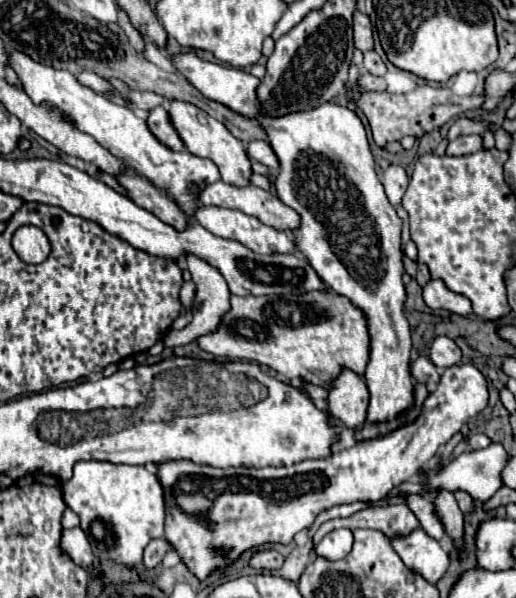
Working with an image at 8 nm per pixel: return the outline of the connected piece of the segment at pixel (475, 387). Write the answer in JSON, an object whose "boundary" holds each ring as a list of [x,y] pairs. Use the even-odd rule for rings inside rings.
{"boundary":[[[456,364],[444,370],[438,390],[432,392],[422,408],[422,414],[416,422],[398,428],[396,432],[382,436],[382,438],[374,438],[368,442],[358,442],[356,446],[342,450],[338,454],[330,454],[328,458],[318,458],[318,460],[302,460],[298,464],[292,466],[268,466],[268,468],[212,468],[206,464],[194,464],[188,460],[180,460],[180,462],[164,462],[158,464],[160,472],[158,478],[164,486],[164,496],[166,496],[166,542],[178,552],[178,556],[182,558],[182,562],[186,564],[186,568],[200,580],[204,582],[214,570],[224,569],[226,566],[235,562],[242,552],[262,546],[262,544],[290,544],[294,540],[294,534],[298,534],[300,530],[306,530],[314,524],[316,516],[322,510],[330,510],[332,506],[342,506],[342,504],[352,504],[352,502],[364,502],[364,500],[382,500],[394,486],[414,478],[422,466],[436,456],[438,448],[442,444],[446,444],[472,416],[476,416],[478,412],[482,412],[488,404],[488,384],[486,378],[480,374],[480,370],[472,364]],[[188,476],[206,476],[206,478],[226,478],[226,480],[234,480],[236,478],[236,490],[226,490],[222,494],[218,494],[212,502],[212,508],[208,512],[208,520],[210,526],[202,524],[202,520],[194,520],[194,516],[186,516],[180,506],[176,504],[176,498],[172,494],[172,488],[188,478]]]}

